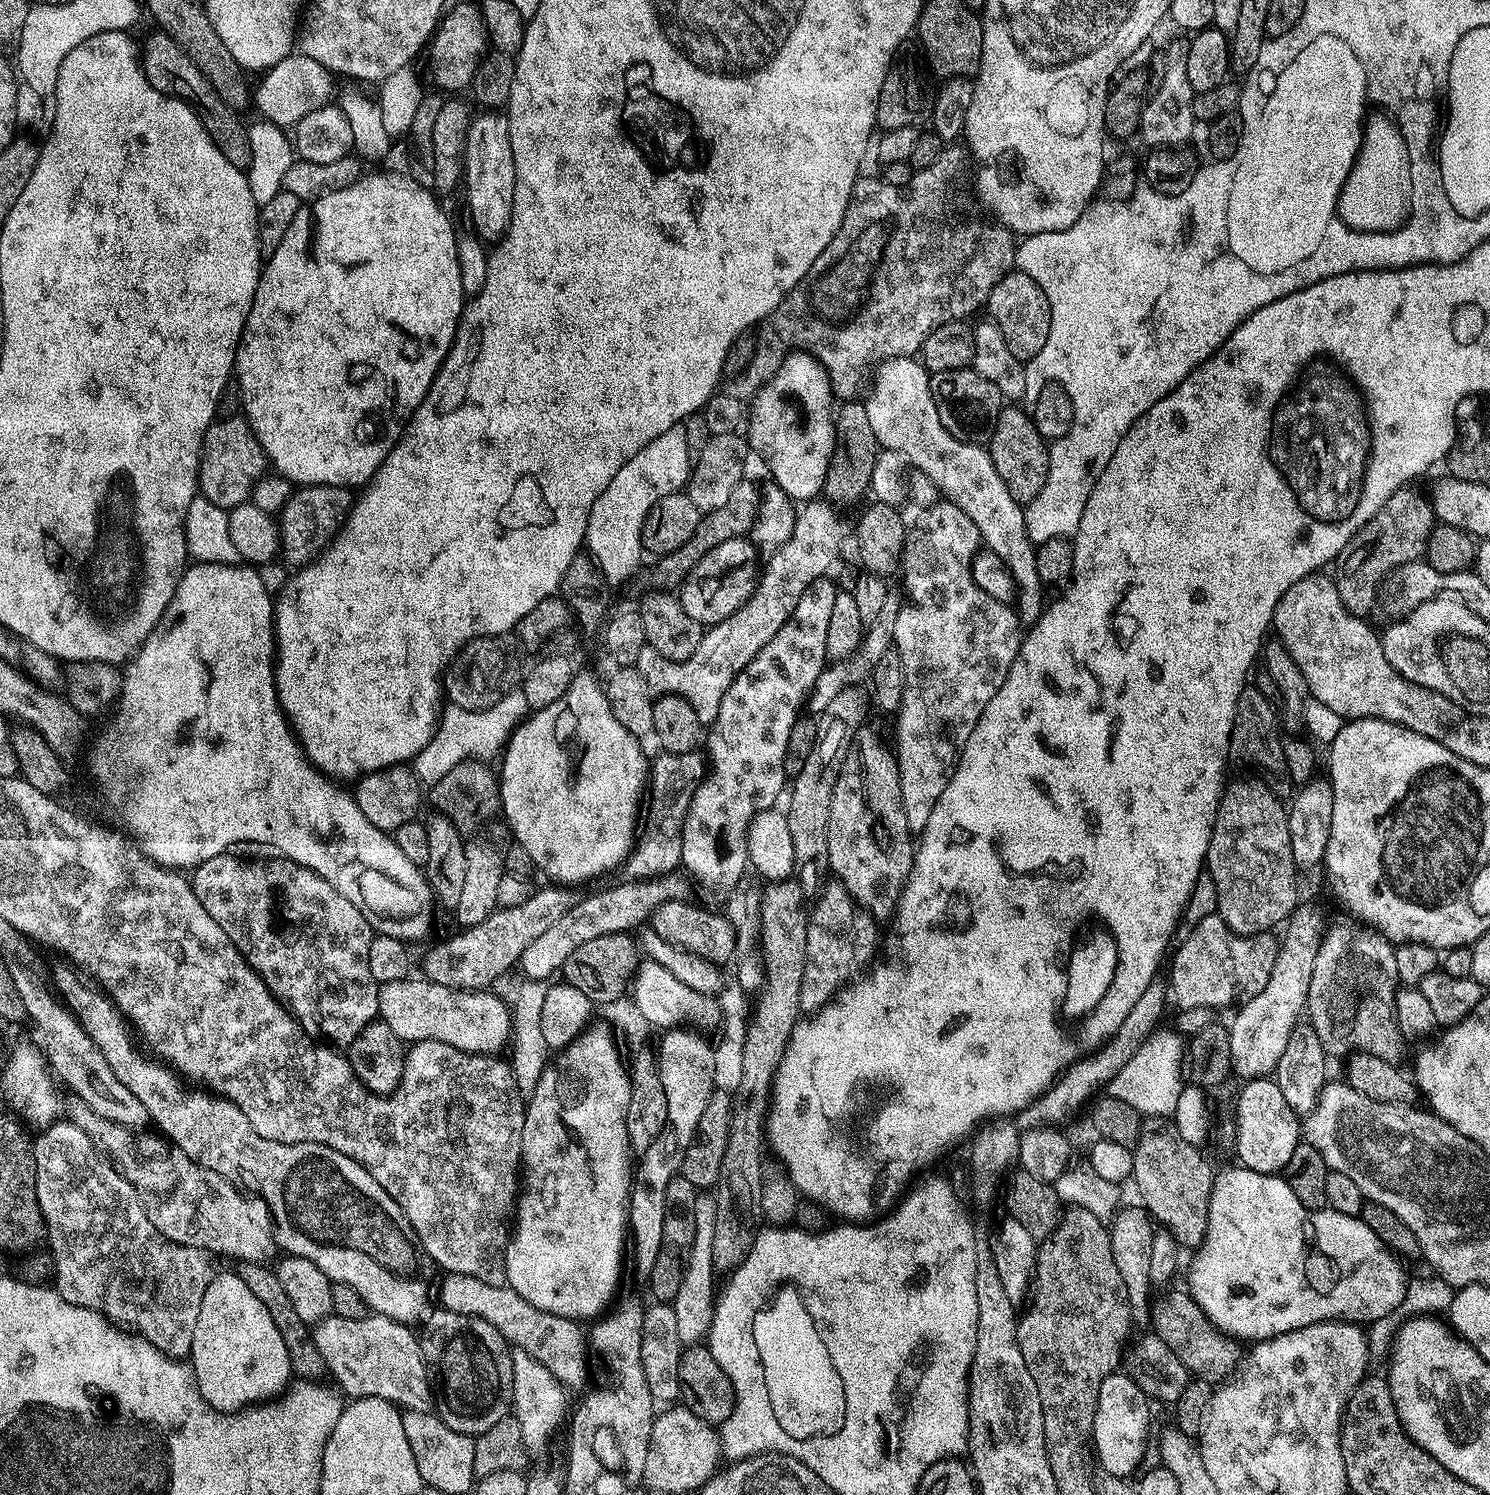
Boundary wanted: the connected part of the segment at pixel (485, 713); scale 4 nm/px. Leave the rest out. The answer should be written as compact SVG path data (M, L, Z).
M513 690L503 696L497 704L491 704L490 707L477 712L466 710L454 703L449 703L447 707L445 712L443 709L439 713L435 721L436 733L432 735L430 742L426 742L426 746L416 755L414 761L416 779L424 786L436 784L438 778L450 774L454 766L467 760L488 762L491 761L491 756L499 757L512 731L530 712L526 695L521 690Z

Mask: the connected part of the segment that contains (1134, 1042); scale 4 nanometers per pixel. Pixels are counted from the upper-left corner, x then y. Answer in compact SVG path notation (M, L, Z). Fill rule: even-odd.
M1163 979L1152 980L1142 997L1134 1002L1133 1009L1126 1014L1126 1021L1118 1028L1111 1040L1107 1041L1098 1051L1086 1060L1077 1059L1069 1064L1055 1083L1036 1097L1027 1107L1015 1115L1015 1122L1020 1131L1030 1129L1049 1128L1063 1125L1062 1122L1070 1119L1098 1090L1102 1089L1119 1071L1127 1067L1127 1064L1140 1049L1145 1040L1155 1031L1158 1020L1163 1016L1168 1003L1168 986Z

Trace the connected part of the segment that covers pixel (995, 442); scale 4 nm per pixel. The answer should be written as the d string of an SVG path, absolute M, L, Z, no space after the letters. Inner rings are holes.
M1006 406L1001 410L998 426L994 426L994 434L986 445L990 458L994 462L994 470L1002 474L1002 482L1006 482L1006 490L1010 490L1010 498L1014 498L1021 506L1027 506L1031 500L1038 498L1042 486L1046 486L1048 473L1049 445L1038 434L1031 415L1020 408Z

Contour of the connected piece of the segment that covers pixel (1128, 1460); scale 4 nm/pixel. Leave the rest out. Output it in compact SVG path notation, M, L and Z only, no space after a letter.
M1113 1374L1107 1376L1098 1390L1098 1406L1094 1414L1094 1430L1092 1431L1091 1447L1094 1449L1095 1459L1108 1471L1112 1478L1128 1478L1131 1472L1144 1460L1144 1451L1148 1448L1148 1427L1152 1424L1152 1412L1148 1395L1140 1388L1135 1379L1128 1376Z

